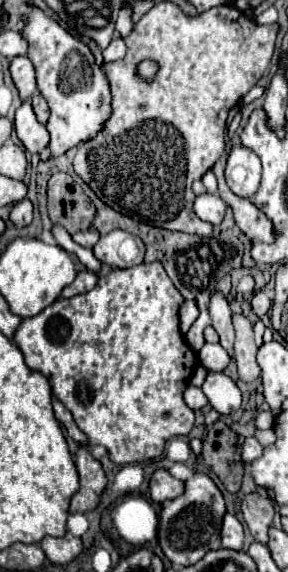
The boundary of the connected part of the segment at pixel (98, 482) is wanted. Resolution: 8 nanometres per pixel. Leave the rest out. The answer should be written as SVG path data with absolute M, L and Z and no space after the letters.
M83 445L79 447L79 451L75 455L75 465L77 465L77 471L79 471L81 487L73 495L69 511L71 513L87 513L87 511L97 507L99 497L101 497L101 493L107 485L107 477L105 477L101 463Z

